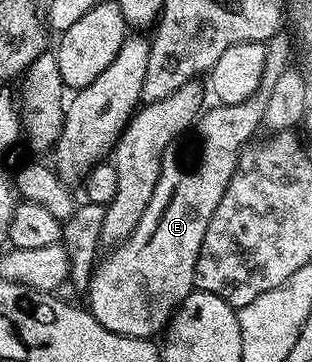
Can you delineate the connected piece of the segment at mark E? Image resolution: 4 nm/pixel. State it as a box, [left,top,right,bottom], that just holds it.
[86,32,293,339]

